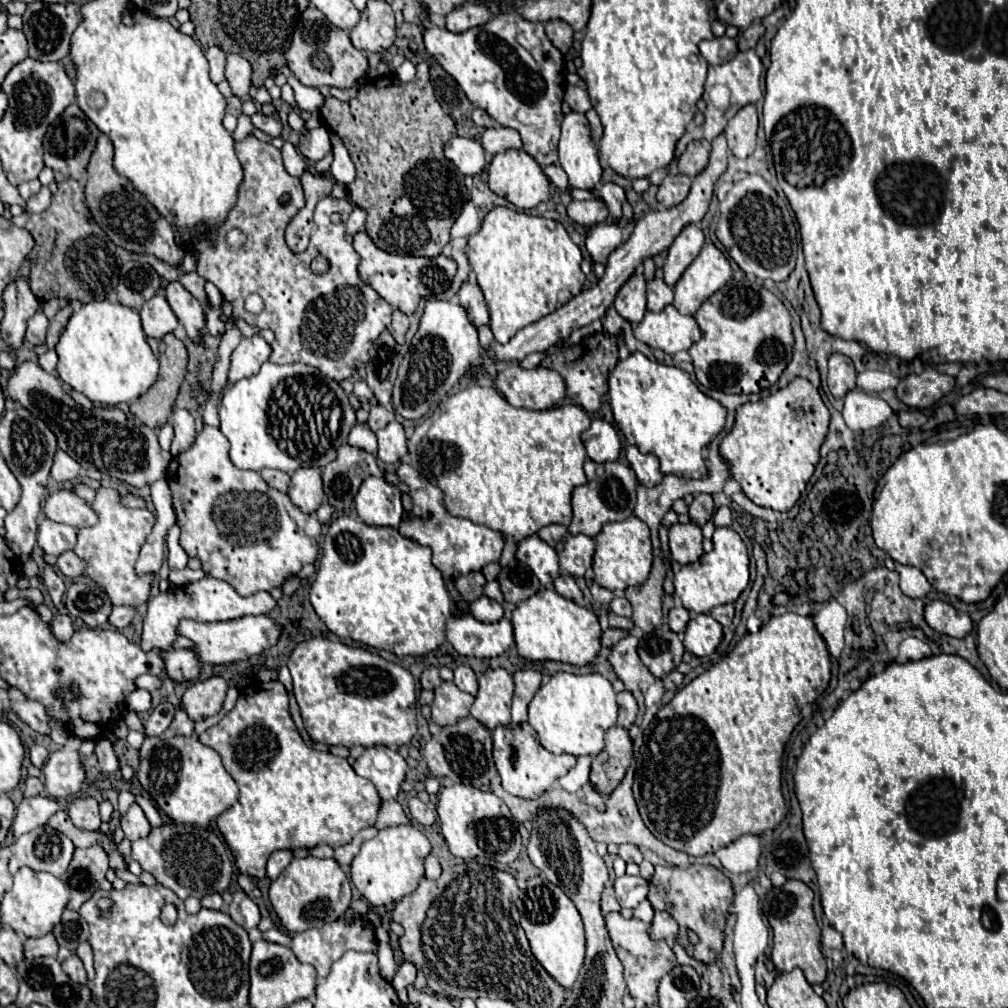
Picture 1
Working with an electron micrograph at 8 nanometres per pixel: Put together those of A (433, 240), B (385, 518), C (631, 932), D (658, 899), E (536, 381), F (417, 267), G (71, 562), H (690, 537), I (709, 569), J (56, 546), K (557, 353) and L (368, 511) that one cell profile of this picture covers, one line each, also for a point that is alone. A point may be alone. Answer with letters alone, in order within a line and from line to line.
A
B L
C
D
E
F
G
H
I
J
K

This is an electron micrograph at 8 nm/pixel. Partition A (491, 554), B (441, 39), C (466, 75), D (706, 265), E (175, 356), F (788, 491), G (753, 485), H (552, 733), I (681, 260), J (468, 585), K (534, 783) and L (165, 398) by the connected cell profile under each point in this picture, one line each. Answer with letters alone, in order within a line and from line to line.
A
B C
D
E L
F G
H
I
J
K

